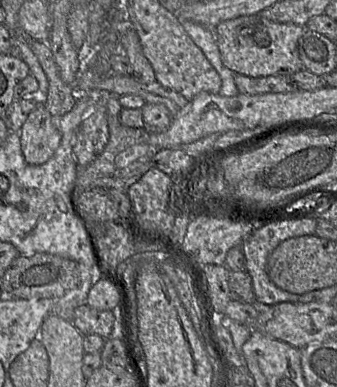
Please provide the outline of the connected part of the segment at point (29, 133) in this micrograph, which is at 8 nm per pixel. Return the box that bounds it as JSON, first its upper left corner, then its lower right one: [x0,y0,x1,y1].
[20,104,61,165]

